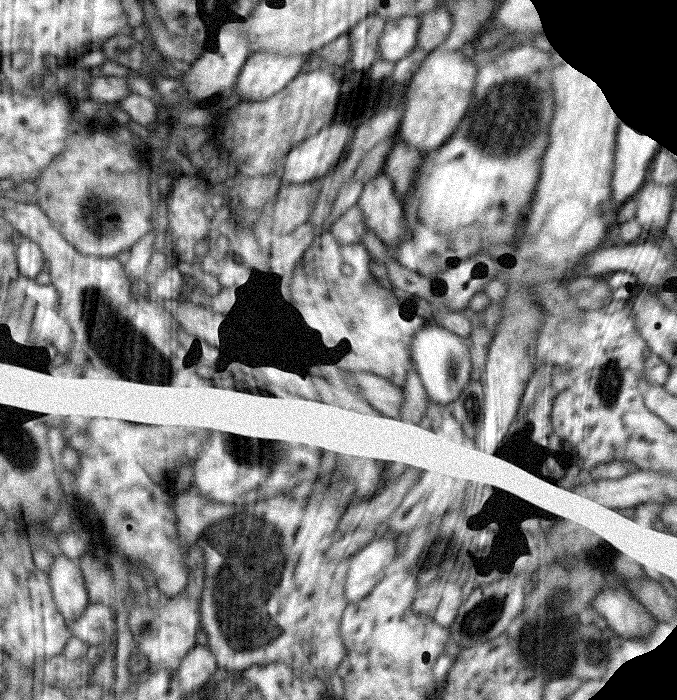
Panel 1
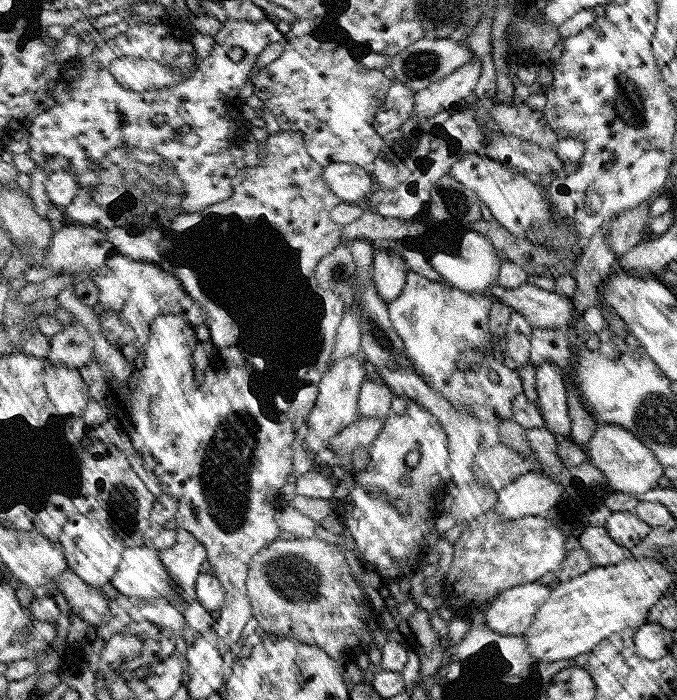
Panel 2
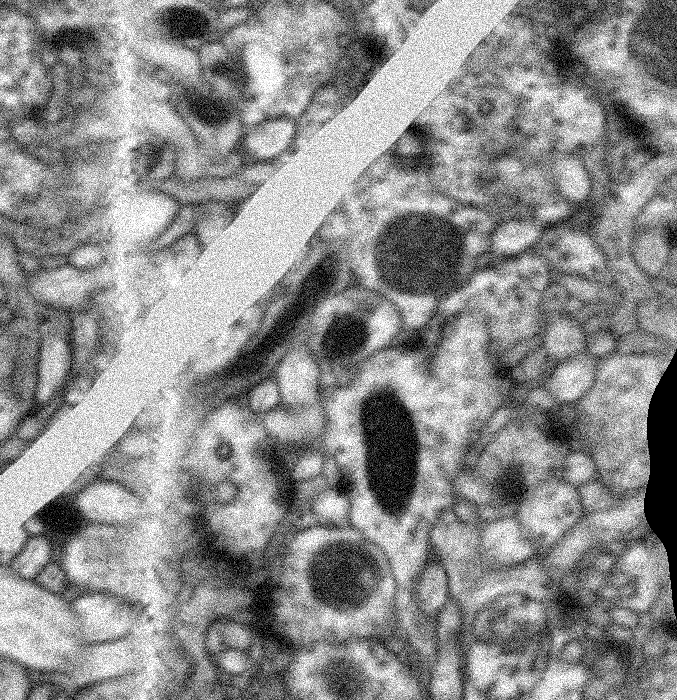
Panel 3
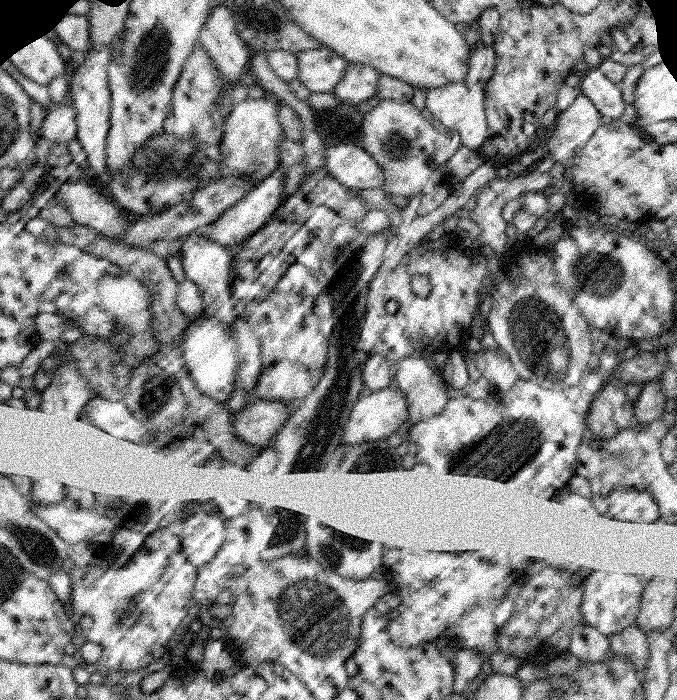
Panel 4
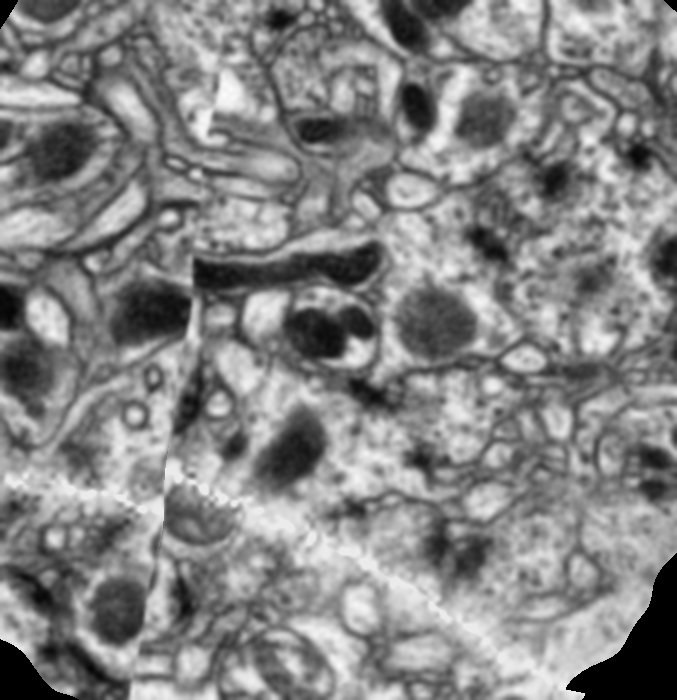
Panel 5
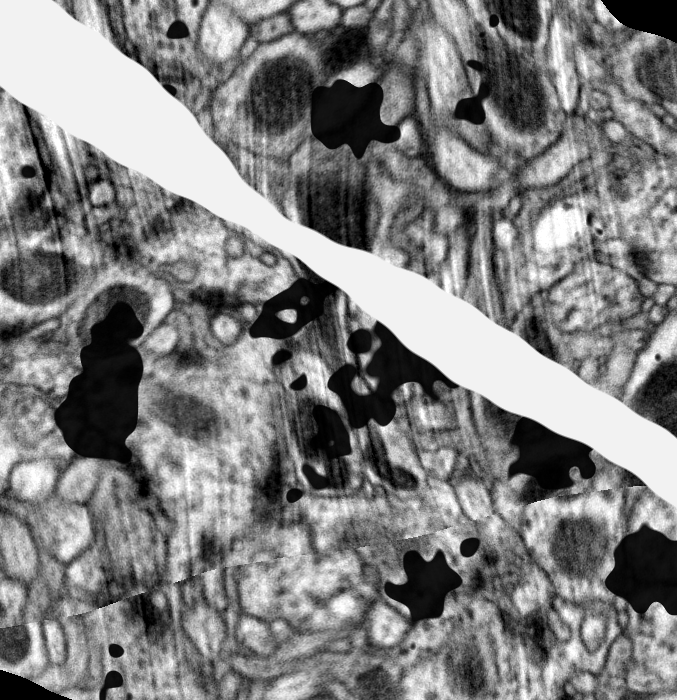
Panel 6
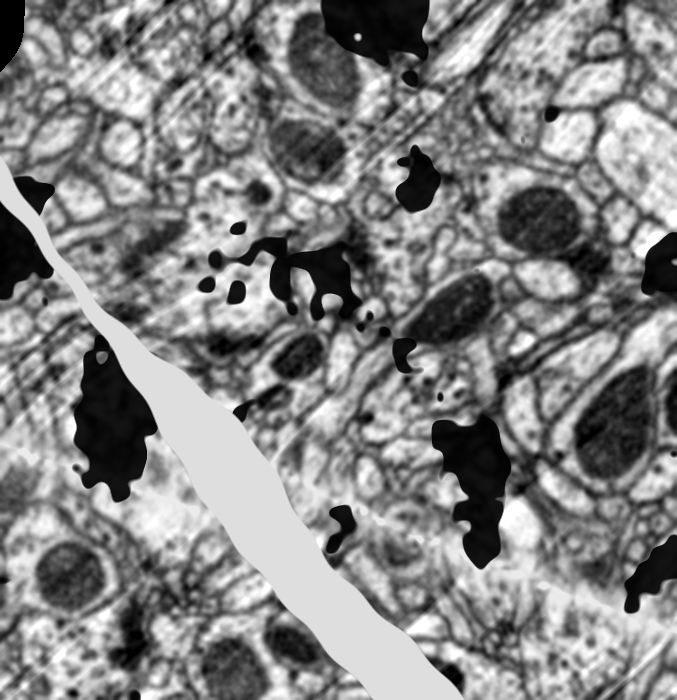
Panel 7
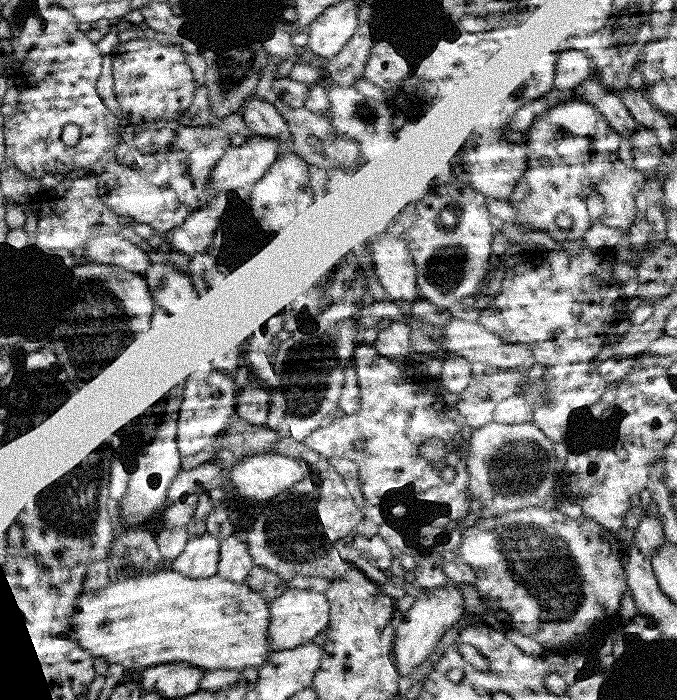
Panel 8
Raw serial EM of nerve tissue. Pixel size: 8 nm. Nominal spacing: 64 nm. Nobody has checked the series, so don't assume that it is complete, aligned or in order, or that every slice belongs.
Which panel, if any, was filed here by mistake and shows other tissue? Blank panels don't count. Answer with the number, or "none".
none

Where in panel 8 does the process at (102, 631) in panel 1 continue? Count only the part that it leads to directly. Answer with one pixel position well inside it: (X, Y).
(644, 145)

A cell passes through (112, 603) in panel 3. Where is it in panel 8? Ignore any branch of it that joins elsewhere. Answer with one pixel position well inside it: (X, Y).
(295, 617)

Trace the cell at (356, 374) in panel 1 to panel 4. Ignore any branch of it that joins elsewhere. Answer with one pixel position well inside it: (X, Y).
(257, 423)

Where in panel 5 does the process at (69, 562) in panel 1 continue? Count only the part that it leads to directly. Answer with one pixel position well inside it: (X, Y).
(485, 501)

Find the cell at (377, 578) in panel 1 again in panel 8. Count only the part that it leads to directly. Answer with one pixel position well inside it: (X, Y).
(327, 37)

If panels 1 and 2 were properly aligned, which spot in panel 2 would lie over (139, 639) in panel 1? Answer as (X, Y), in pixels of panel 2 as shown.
(103, 306)

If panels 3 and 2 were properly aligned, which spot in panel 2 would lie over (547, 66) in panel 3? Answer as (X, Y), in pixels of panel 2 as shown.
(89, 83)

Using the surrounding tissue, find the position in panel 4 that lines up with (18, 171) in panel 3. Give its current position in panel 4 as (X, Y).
(72, 295)

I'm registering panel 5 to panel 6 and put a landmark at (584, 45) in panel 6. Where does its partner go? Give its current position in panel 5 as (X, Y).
(12, 70)

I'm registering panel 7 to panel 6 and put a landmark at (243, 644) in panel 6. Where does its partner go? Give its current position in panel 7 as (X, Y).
(20, 359)

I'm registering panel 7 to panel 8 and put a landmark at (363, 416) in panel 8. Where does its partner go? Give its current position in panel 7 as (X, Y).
(429, 257)

